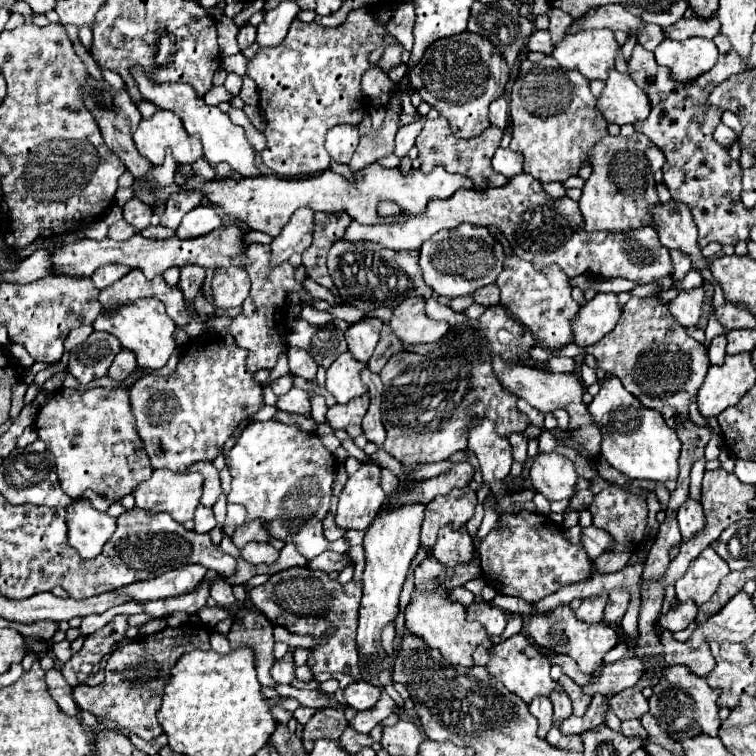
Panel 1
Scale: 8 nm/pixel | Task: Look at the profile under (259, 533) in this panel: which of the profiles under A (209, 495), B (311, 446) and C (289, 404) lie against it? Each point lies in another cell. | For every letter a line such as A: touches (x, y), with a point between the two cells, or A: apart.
A: apart
B: touches (264, 524)
C: apart

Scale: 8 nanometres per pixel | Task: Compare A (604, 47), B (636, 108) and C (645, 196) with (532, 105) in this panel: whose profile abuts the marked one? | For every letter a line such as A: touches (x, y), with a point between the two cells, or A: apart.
A: touches (567, 69)
B: touches (600, 112)
C: touches (593, 147)

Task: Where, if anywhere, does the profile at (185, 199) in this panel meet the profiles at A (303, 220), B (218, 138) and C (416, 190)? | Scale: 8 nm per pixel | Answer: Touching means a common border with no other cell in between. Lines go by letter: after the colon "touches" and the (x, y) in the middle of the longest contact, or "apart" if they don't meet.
A: apart
B: apart
C: touches (197, 190)

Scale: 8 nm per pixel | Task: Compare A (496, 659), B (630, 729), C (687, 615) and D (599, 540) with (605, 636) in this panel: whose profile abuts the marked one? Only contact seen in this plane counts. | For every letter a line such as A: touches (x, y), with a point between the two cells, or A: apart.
A: touches (536, 645)
B: apart
C: apart
D: apart

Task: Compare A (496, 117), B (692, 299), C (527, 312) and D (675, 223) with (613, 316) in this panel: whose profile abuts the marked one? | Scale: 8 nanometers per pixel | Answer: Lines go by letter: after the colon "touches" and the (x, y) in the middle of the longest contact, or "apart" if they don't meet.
A: apart
B: apart
C: touches (572, 324)
D: apart

